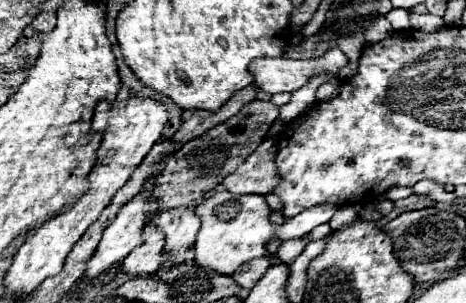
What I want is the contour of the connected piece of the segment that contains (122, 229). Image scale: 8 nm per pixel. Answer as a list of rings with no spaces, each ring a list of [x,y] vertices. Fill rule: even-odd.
[[[146,186],[138,196],[134,196],[126,206],[122,206],[122,210],[116,214],[116,218],[114,218],[114,222],[104,230],[104,234],[102,234],[102,238],[100,238],[100,242],[98,242],[98,246],[96,246],[96,250],[94,250],[94,254],[86,260],[86,272],[84,272],[84,278],[86,280],[94,280],[94,278],[98,278],[104,270],[108,270],[114,262],[118,262],[118,260],[122,260],[122,258],[126,258],[136,246],[140,246],[142,244],[142,228],[146,226],[146,216],[150,214],[150,212],[154,212],[156,210],[156,206],[150,202],[150,188]]]

